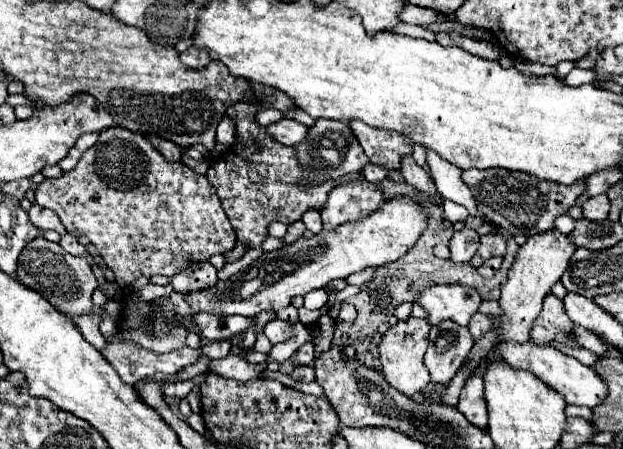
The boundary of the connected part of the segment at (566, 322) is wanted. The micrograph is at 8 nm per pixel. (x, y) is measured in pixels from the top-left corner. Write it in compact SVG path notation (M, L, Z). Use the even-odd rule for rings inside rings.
M552 293L546 295L546 301L542 301L542 313L534 319L530 337L534 343L548 345L550 341L560 341L572 347L578 347L578 343L570 335L572 321L568 319L562 301L556 299Z

